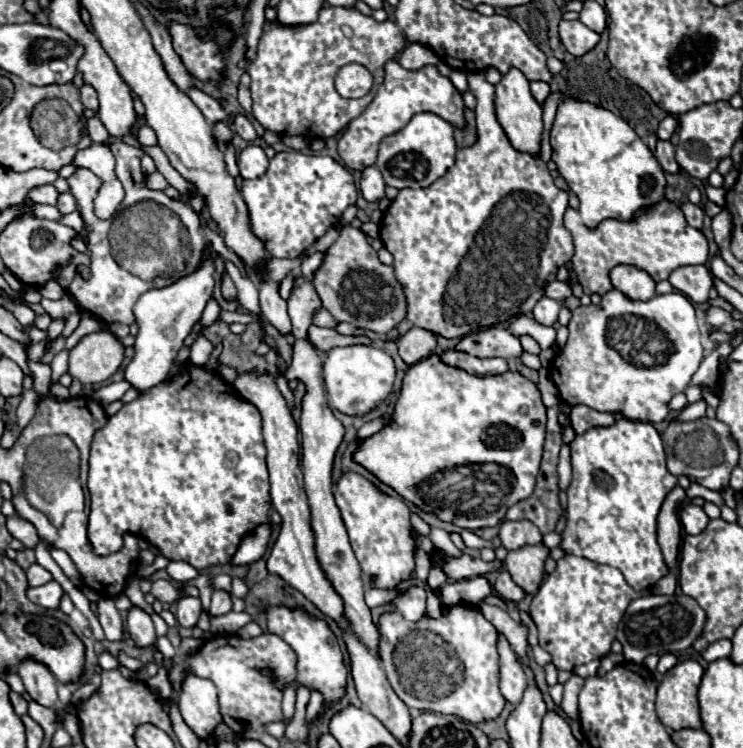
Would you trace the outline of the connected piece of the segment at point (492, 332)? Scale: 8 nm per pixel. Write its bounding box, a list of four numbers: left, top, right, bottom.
[456,328,524,358]

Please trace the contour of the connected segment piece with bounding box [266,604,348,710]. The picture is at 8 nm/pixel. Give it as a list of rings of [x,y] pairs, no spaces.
[[[272,606],[266,610],[266,624],[268,632],[276,634],[282,638],[298,656],[296,664],[296,678],[300,686],[308,690],[316,690],[324,698],[324,708],[332,708],[336,702],[340,702],[346,694],[346,680],[348,680],[348,670],[344,666],[344,656],[338,646],[338,638],[332,634],[330,626],[326,620],[318,620],[310,616],[304,608],[288,608],[288,606]]]

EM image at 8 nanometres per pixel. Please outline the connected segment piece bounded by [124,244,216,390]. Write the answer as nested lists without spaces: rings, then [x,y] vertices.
[[[208,244],[204,248],[204,258],[200,260],[198,270],[176,280],[170,286],[152,288],[138,298],[138,302],[134,304],[134,316],[136,316],[136,324],[138,324],[138,334],[136,334],[136,342],[134,342],[134,358],[130,360],[130,364],[126,366],[126,372],[124,372],[126,380],[134,388],[148,390],[166,378],[178,350],[184,344],[184,338],[192,332],[194,324],[202,318],[202,312],[204,312],[208,300],[212,298],[212,292],[216,286],[214,274],[216,274],[214,252],[212,252],[212,246]]]

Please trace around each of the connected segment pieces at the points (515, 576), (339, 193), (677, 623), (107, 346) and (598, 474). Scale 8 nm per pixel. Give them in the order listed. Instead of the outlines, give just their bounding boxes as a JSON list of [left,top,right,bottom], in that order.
[[504,544,548,594],[240,152,356,258],[616,596,706,664],[68,332,124,386],[560,418,678,592]]

